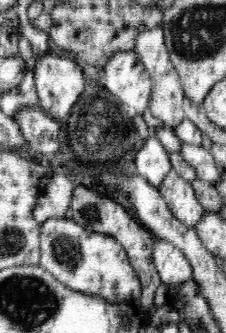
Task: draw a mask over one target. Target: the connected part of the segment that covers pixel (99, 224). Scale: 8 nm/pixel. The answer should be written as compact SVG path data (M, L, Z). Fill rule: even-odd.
M77 184L73 189L69 219L76 221L79 225L89 231L107 235L109 238L116 239L121 247L127 252L131 265L138 272L139 280L143 281L142 299L138 302L147 309L147 315L154 312L154 295L157 288L162 283L153 283L157 279L157 271L153 267L152 251L154 248L155 237L146 230L139 222L135 222L127 210L115 199L102 195L97 188L83 187Z

